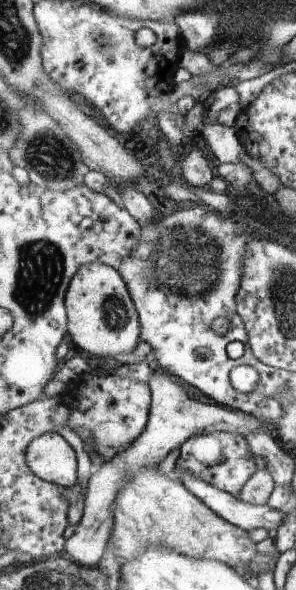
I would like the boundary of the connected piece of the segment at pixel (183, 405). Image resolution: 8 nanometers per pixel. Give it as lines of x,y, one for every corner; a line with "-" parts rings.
152,365
151,373
149,374
148,384
152,391
152,404
150,407
150,420
148,421
146,431
139,436
139,441
135,442
128,450
123,450
113,460
103,463
100,467
93,470
89,478
88,493
85,497
84,511
80,521
77,523
74,533
66,541
65,555
75,560
78,564
84,566
99,566
101,557
105,553
107,541
112,537
114,531
114,503
118,493
129,483
132,476
139,474
146,468
157,468
157,465
175,449
181,449
182,445
189,441
190,437
197,434
206,434
213,432
233,432
245,435
247,432
256,432
259,429
267,429
268,424
257,419
251,414
241,410
234,410
221,404
205,403
199,399
193,399
187,389
174,375
171,375
167,370
161,367

